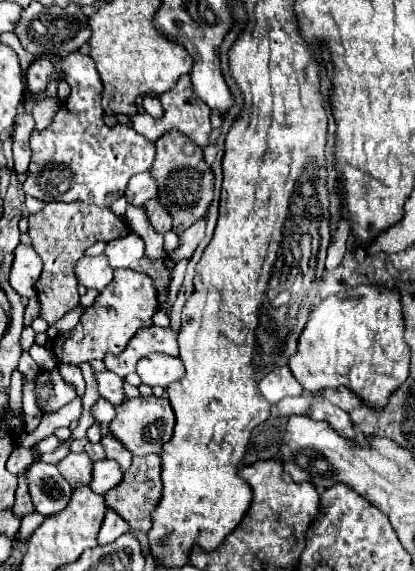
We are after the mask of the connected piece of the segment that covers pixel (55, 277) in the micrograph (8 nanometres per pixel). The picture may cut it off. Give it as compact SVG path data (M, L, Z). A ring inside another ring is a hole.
M71 202L71 204L45 204L45 208L37 214L29 216L29 236L35 244L37 254L43 258L43 272L37 280L37 298L41 304L39 316L53 324L63 318L71 308L79 304L77 292L77 276L75 276L75 262L85 256L85 248L93 246L95 242L123 238L129 228L123 218L117 218L111 208L91 206L87 202Z

